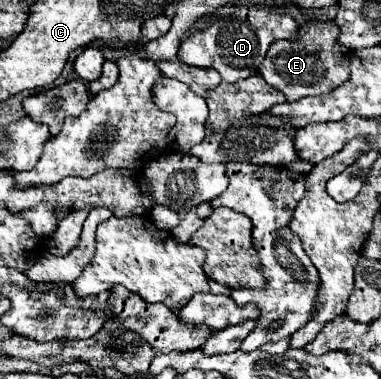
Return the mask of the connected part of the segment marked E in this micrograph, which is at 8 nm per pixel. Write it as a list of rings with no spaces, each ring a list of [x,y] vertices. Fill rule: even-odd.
[[[310,19],[298,31],[298,41],[276,41],[264,63],[260,65],[260,75],[268,85],[282,91],[288,101],[298,101],[310,95],[324,95],[342,85],[350,77],[350,57],[352,51],[338,43],[338,27],[334,21],[314,21]]]

